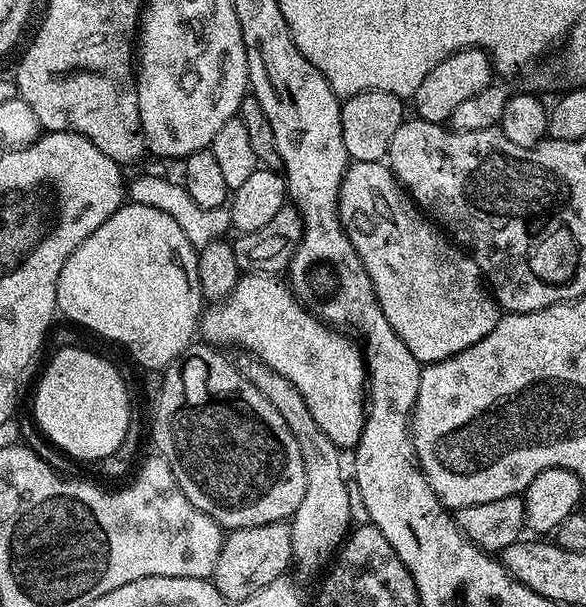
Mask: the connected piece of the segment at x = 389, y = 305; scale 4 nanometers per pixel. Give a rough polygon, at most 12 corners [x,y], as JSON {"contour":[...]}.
{"contour":[[350,163],[337,213],[422,366],[499,319],[479,266],[388,163]]}

